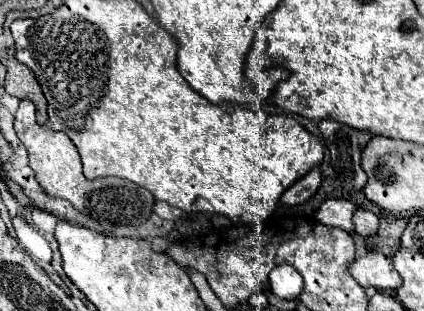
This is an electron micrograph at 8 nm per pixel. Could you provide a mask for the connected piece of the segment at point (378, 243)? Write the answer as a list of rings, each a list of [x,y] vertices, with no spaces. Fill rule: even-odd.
[[[381,217],[379,231],[367,239],[369,249],[383,253],[385,257],[393,257],[399,247],[401,247],[401,235],[403,229],[407,227],[407,219],[391,219],[391,217]]]

